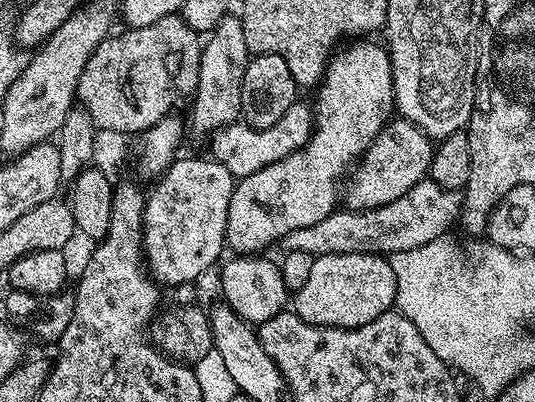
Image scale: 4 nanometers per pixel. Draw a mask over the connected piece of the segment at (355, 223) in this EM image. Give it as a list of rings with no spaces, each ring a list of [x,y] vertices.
[[[427,177],[412,185],[404,197],[396,197],[396,201],[383,207],[367,211],[335,209],[324,221],[288,233],[280,240],[280,247],[283,252],[303,251],[315,257],[340,253],[389,257],[443,238],[449,232],[446,230],[459,222],[463,198],[462,191],[444,189]]]

